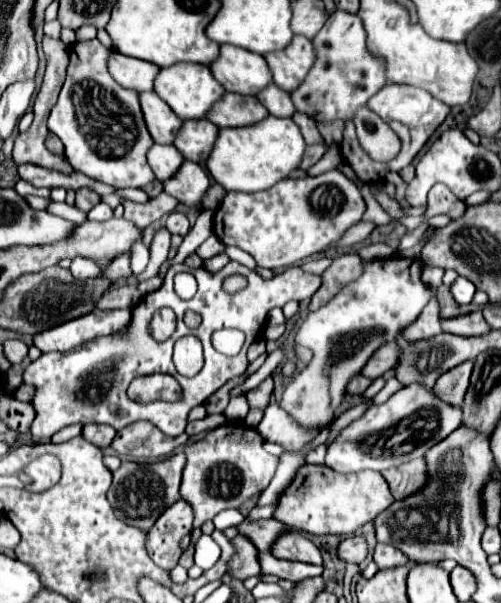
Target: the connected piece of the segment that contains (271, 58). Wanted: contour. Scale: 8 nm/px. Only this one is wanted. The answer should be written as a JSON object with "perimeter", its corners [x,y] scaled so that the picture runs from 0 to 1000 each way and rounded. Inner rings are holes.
{"perimeter":[[[589,58],[565,85],[533,88],[529,98],[545,121],[545,138],[581,154],[609,134],[613,121],[621,118],[621,108],[629,104],[629,78],[621,75],[621,65]]]}

